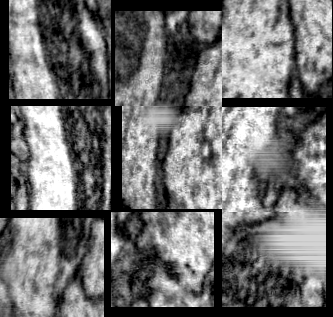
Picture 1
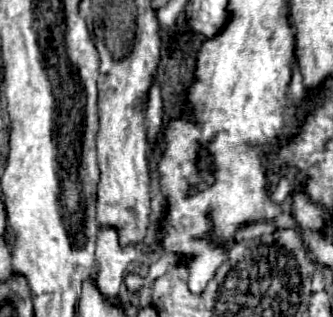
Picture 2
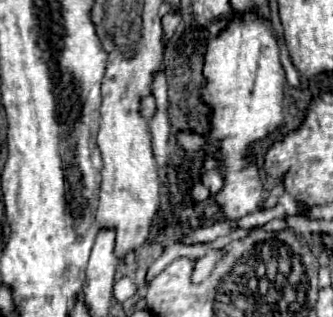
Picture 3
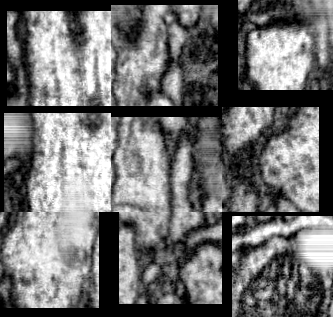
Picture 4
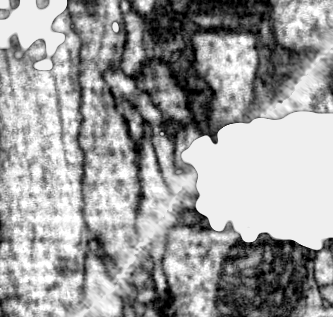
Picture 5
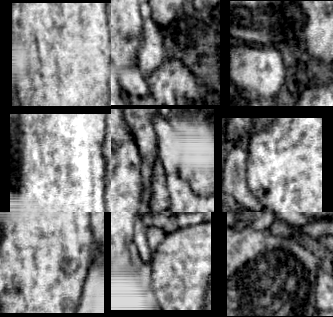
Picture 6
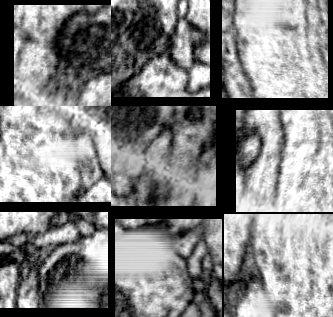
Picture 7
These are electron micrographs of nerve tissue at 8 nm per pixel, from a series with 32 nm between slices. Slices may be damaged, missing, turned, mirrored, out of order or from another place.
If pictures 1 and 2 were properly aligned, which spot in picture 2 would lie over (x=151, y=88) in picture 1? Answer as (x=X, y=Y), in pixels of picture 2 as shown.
(x=146, y=75)

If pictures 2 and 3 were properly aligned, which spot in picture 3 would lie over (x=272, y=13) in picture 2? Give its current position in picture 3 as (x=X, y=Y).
(x=261, y=14)

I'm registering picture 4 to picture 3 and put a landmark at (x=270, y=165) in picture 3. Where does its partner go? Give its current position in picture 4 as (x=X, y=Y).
(x=269, y=172)

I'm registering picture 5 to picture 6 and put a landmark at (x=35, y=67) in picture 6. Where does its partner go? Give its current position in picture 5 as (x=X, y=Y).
(x=2, y=64)

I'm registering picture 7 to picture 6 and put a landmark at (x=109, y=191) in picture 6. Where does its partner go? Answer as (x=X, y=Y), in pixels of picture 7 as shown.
(x=269, y=189)

